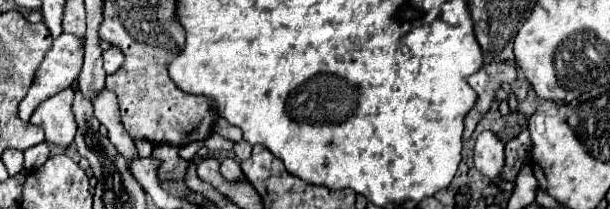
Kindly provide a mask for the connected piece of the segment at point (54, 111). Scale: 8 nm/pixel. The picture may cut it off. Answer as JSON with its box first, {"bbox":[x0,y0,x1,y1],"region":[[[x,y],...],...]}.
{"bbox":[30,89,76,149],"region":[[[66,89],[46,99],[44,103],[40,103],[38,111],[34,111],[30,119],[32,125],[38,125],[44,129],[48,143],[54,143],[62,149],[70,147],[76,135],[76,121],[70,109],[72,99],[74,99],[74,91]]]}

